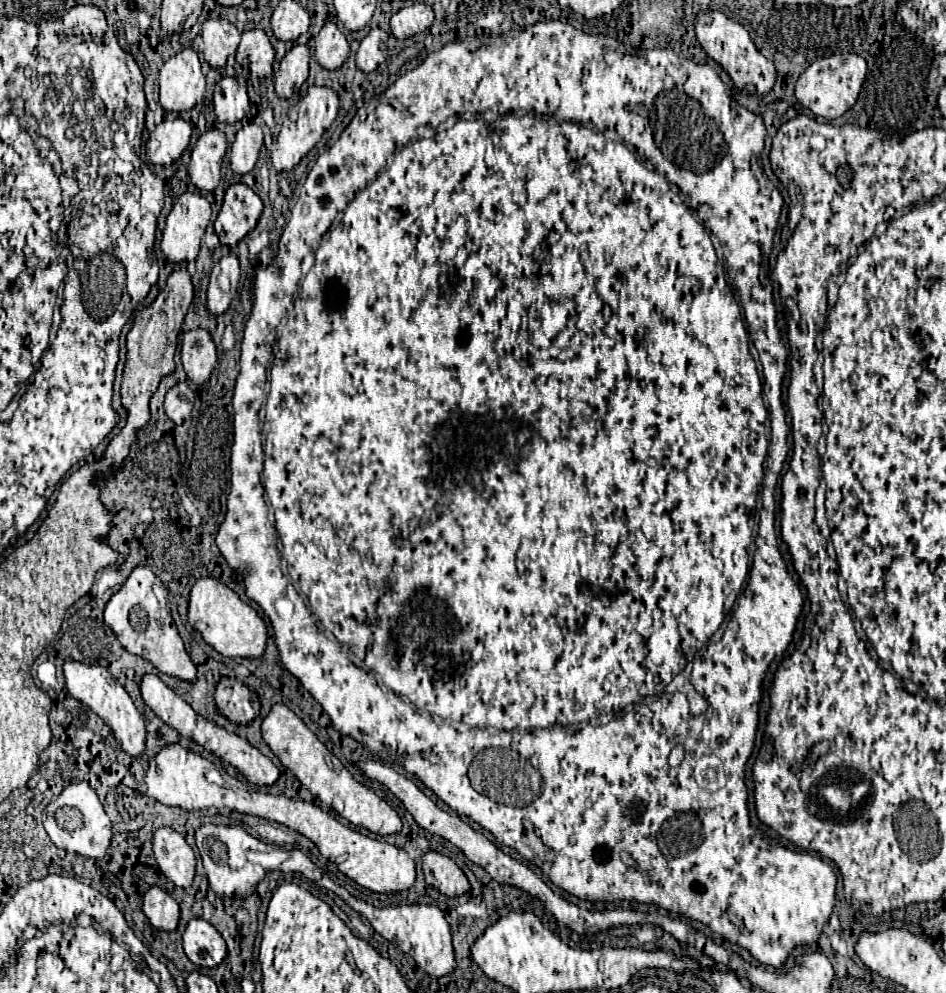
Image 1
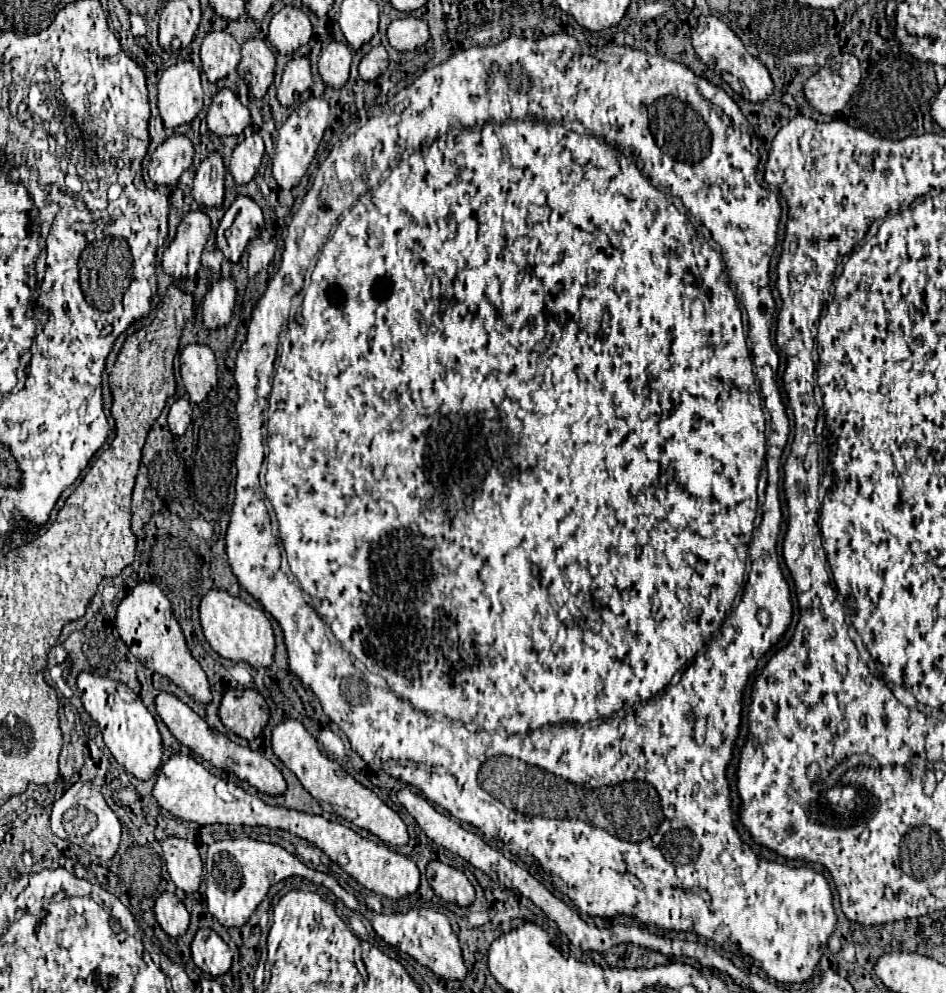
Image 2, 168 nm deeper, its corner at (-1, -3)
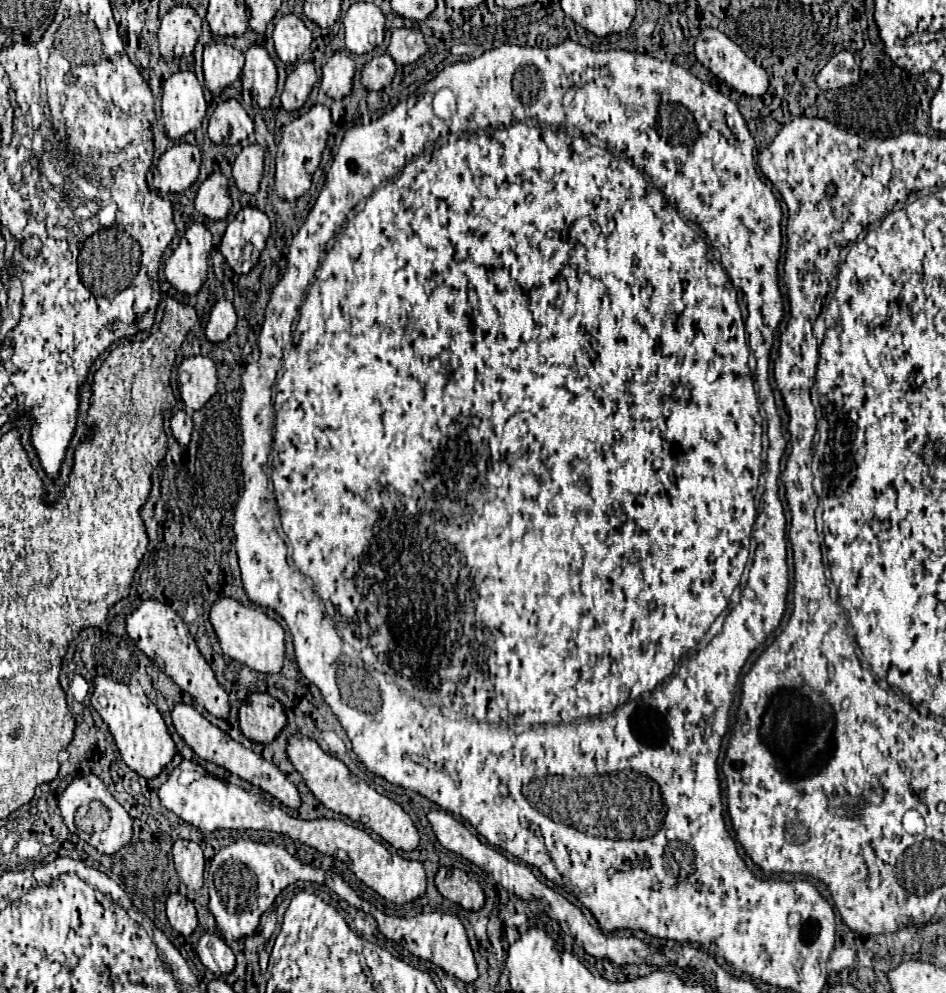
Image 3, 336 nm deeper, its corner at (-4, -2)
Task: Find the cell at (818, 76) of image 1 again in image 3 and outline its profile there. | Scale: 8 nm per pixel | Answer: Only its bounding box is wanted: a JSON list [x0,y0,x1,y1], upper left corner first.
[816,52,860,90]

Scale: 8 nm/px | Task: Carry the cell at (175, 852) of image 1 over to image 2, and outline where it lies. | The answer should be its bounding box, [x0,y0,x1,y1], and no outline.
[163,837,203,893]

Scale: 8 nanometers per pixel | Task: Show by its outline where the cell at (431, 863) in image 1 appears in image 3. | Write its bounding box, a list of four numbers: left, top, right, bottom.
[434,866,484,910]

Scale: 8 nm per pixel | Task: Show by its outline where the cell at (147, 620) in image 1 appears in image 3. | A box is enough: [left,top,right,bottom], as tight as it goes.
[126,600,228,718]

